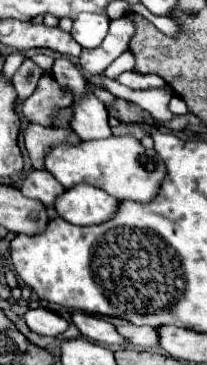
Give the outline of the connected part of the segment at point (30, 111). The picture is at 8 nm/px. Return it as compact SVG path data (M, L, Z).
M43 75L29 99L23 103L23 115L29 123L39 123L49 127L51 115L55 107L71 105L71 97L61 91L61 87L53 81L53 77Z

